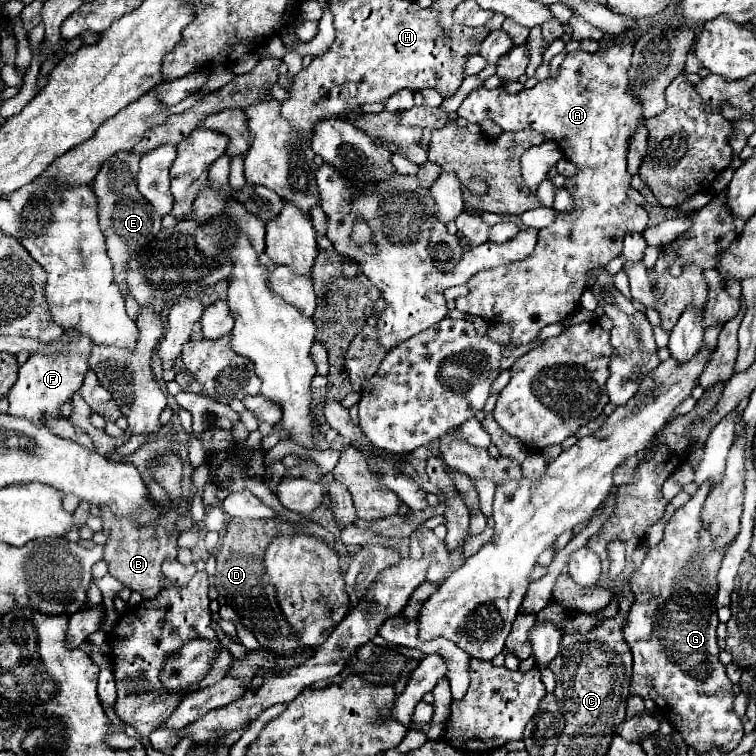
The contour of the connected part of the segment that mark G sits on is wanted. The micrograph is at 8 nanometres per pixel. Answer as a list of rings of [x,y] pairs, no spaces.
[[[700,484],[696,494],[674,512],[666,524],[664,538],[652,546],[642,566],[630,578],[630,590],[634,592],[634,604],[630,606],[622,636],[634,656],[634,674],[630,682],[630,694],[650,698],[656,702],[660,714],[682,734],[688,746],[698,752],[706,752],[714,746],[730,752],[744,736],[744,724],[732,708],[732,682],[726,676],[726,666],[718,660],[716,644],[716,592],[718,570],[724,560],[724,550],[716,550],[714,534],[702,524],[702,506],[710,492],[710,484]]]

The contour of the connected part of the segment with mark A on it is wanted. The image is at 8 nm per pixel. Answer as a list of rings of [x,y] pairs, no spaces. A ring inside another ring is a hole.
[[[618,42],[608,48],[602,48],[594,54],[576,50],[568,52],[564,62],[558,68],[558,76],[550,76],[538,82],[532,90],[522,90],[520,94],[510,94],[502,86],[496,90],[478,88],[474,90],[458,108],[458,116],[472,122],[482,124],[484,120],[492,120],[504,132],[520,132],[532,128],[540,134],[552,134],[552,140],[562,150],[564,158],[576,164],[578,174],[566,178],[566,188],[574,196],[574,212],[572,214],[556,214],[556,220],[542,228],[538,234],[538,242],[534,252],[520,262],[510,262],[504,266],[496,266],[490,270],[482,270],[468,280],[470,292],[464,298],[456,298],[456,308],[460,312],[468,312],[480,316],[488,322],[512,322],[512,344],[528,344],[534,340],[540,328],[548,324],[560,322],[564,316],[572,314],[580,306],[580,294],[586,288],[586,274],[596,264],[606,266],[612,258],[622,252],[622,236],[626,232],[642,232],[648,222],[648,212],[628,200],[630,190],[630,174],[626,170],[626,152],[630,138],[642,124],[642,104],[628,90],[628,70],[634,46],[630,42]]]

